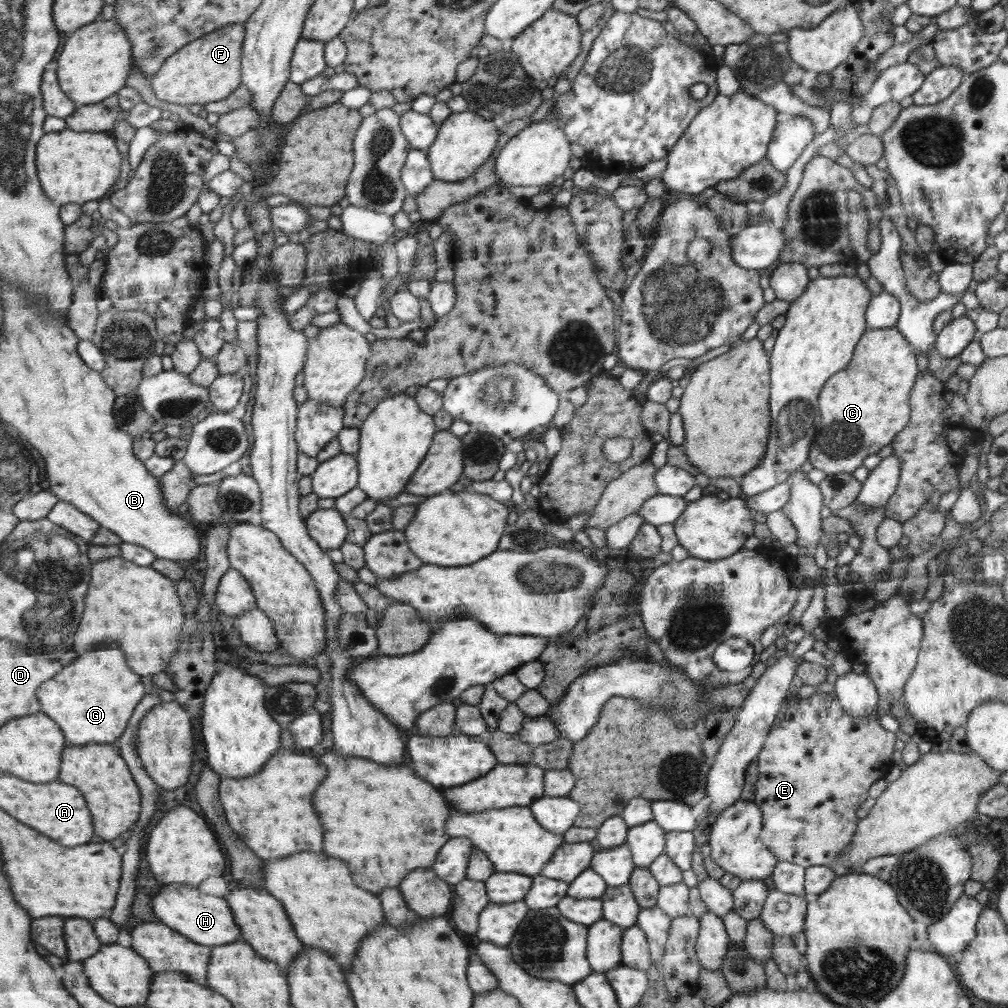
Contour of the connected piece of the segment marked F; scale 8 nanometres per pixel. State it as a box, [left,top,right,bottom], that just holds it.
[152,23,246,108]

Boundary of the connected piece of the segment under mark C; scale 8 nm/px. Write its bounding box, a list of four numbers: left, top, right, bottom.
[808,327,918,475]

